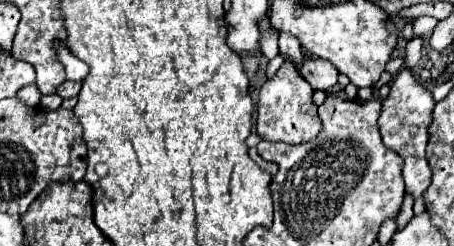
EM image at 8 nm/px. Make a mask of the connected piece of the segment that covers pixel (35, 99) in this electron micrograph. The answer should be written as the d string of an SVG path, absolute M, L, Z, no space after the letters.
M34 83L34 85L22 87L22 89L18 91L18 97L20 97L20 99L24 99L24 103L28 103L28 107L36 107L36 105L40 103L42 93L38 91L38 87L36 87L36 83Z

